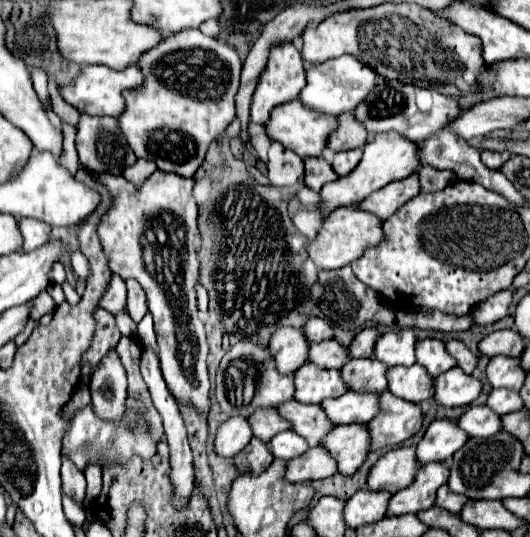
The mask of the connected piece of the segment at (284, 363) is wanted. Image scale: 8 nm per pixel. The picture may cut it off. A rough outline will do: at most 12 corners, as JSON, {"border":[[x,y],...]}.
{"border":[[278,328],[268,350],[284,374],[308,362],[300,328]]}

